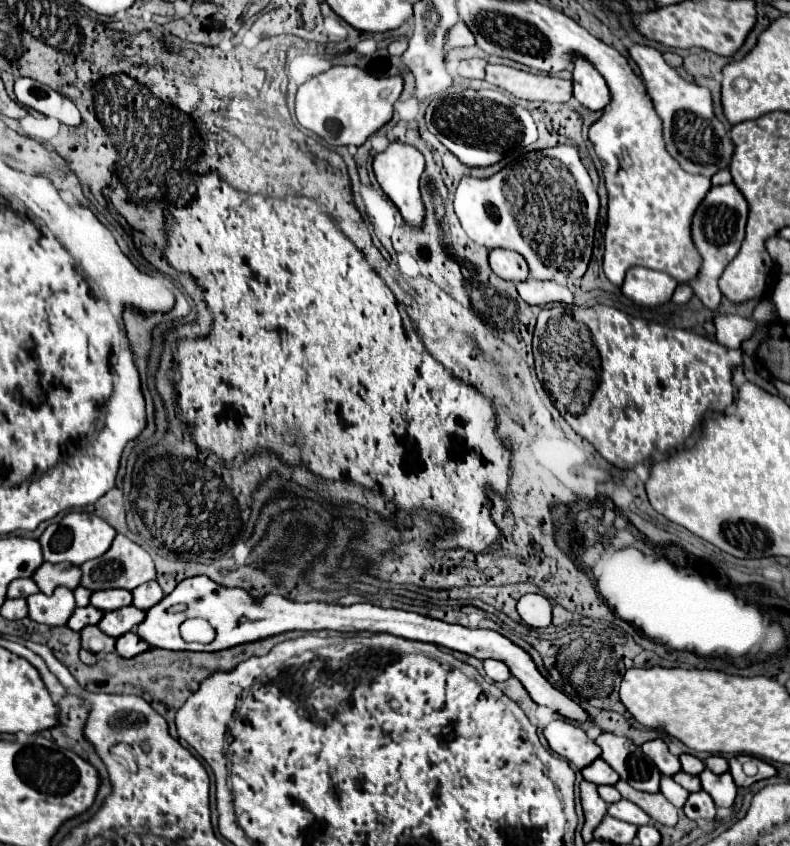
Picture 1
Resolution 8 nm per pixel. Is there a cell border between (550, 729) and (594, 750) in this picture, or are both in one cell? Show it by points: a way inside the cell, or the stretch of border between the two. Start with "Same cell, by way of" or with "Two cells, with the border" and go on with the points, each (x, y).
Same cell, by way of (573, 746)

